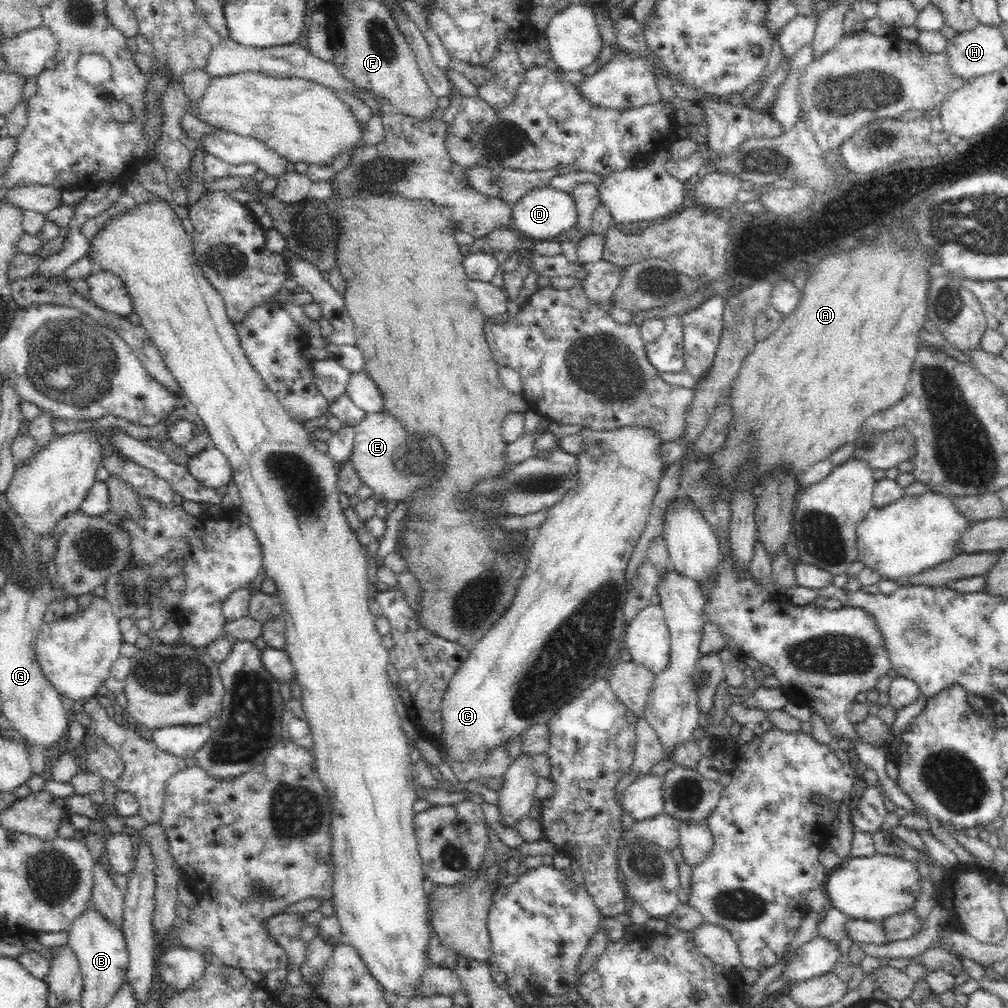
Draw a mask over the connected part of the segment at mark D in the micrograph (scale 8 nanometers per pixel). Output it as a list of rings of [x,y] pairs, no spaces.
[[[550,185],[526,193],[512,205],[511,218],[514,230],[523,238],[530,240],[552,240],[564,231],[570,231],[576,225],[576,203],[570,193],[556,190]]]

